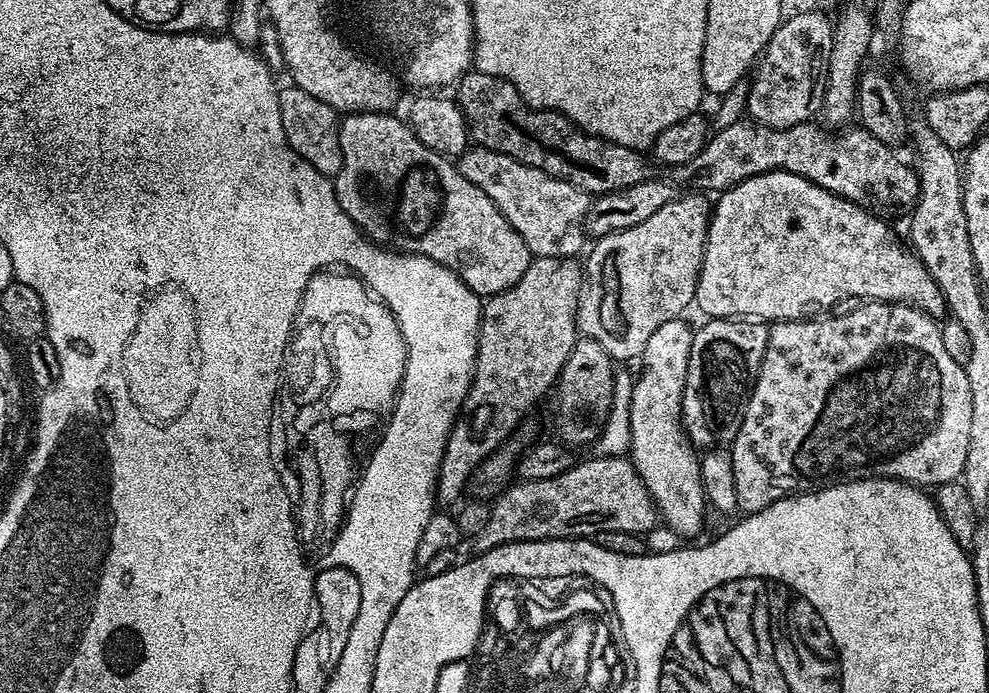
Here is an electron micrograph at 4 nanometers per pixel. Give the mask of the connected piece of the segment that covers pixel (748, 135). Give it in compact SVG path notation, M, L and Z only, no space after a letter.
M744 118L739 123L728 126L720 131L711 133L708 144L690 162L682 166L674 166L670 169L670 180L673 185L689 184L689 189L703 190L705 193L719 194L727 189L741 184L743 180L749 180L755 176L761 176L767 172L789 172L798 174L826 190L830 190L836 196L846 198L858 206L862 206L868 212L881 218L893 218L911 213L920 199L920 178L915 171L912 172L895 156L893 149L887 144L878 142L874 134L870 134L863 126L855 126L849 132L840 130L837 136L831 136L823 132L816 122L807 124L795 124L789 128L767 128L765 124L757 124L751 119Z

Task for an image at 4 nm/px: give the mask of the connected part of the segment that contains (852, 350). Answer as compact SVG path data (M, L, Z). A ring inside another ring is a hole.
M864 302L856 307L860 308L852 308L841 316L828 316L825 320L777 320L769 327L766 354L758 370L756 385L752 387L742 426L730 445L736 507L741 513L761 512L789 494L814 492L830 484L842 484L845 480L891 478L902 480L905 484L935 486L951 480L959 481L963 477L966 450L970 450L970 382L965 365L954 362L946 346L942 346L941 325L921 308L913 308L911 304Z

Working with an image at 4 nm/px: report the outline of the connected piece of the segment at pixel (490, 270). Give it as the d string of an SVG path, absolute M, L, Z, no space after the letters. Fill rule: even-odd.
M353 112L340 121L342 170L334 178L336 197L360 231L374 244L389 250L413 252L449 268L481 298L496 296L526 274L530 253L526 242L506 218L467 180L449 157L428 149L415 136L407 119L386 112Z

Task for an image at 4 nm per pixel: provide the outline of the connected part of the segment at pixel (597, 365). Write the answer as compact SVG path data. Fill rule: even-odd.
M587 338L577 339L570 358L562 366L556 377L552 400L552 424L556 427L555 439L573 450L580 450L583 444L591 445L604 429L610 414L612 401L612 373L614 361L598 346L598 342Z

